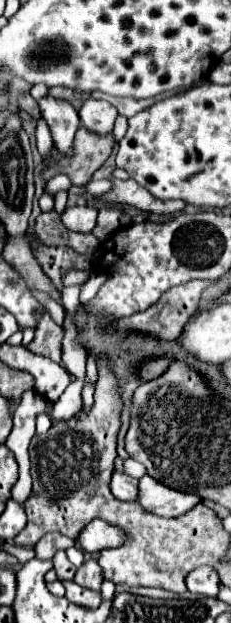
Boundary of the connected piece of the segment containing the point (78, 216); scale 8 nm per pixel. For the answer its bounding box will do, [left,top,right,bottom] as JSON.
[61,207,97,233]

